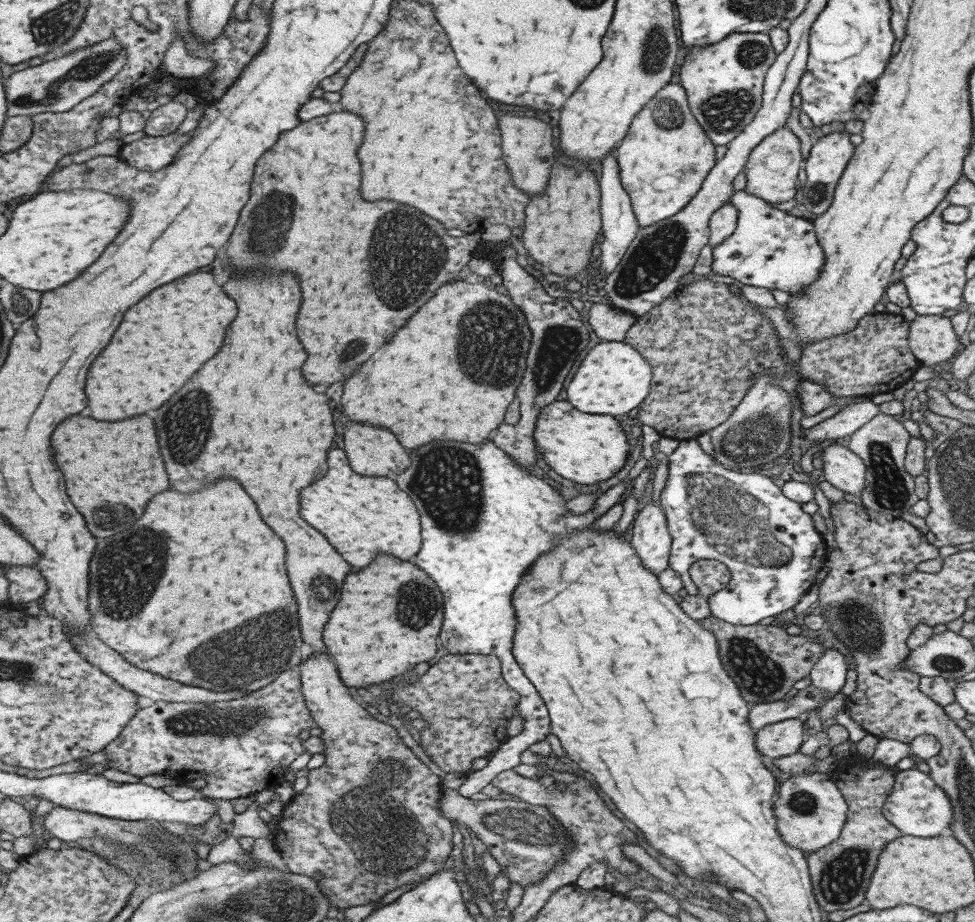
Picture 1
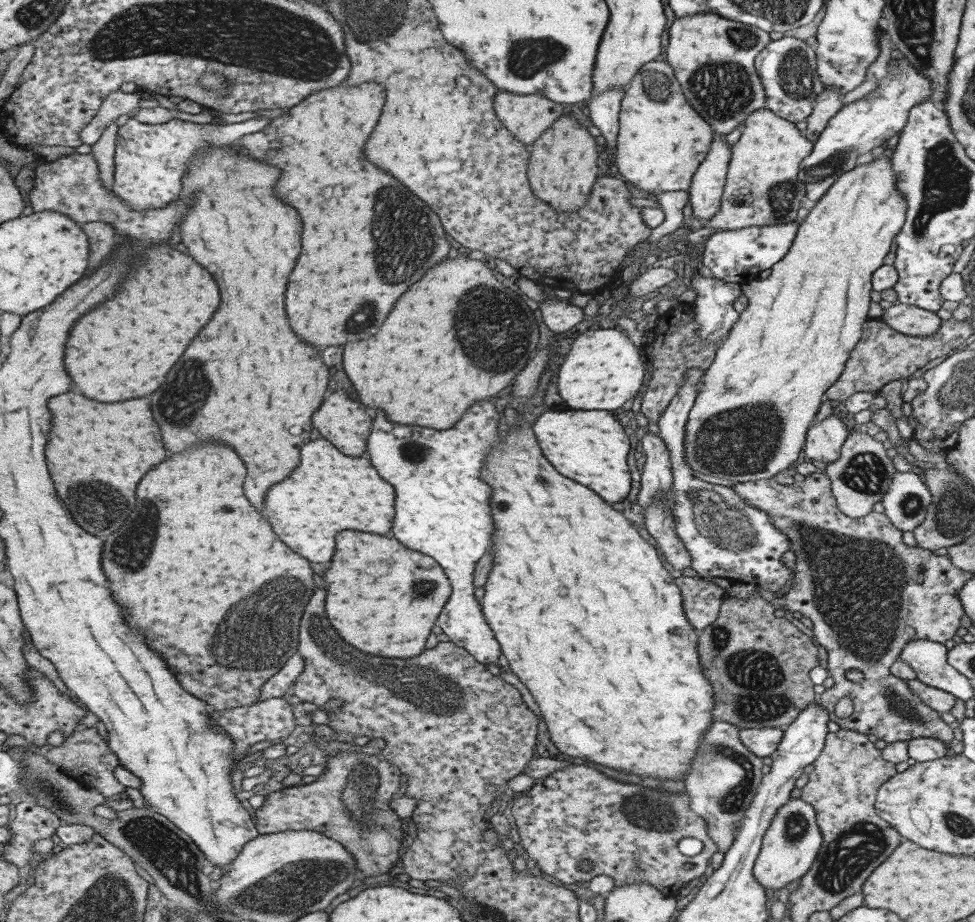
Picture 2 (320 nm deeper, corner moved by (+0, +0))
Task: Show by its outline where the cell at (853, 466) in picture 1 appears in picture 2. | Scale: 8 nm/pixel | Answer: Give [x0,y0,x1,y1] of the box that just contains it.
[803,414,847,464]

